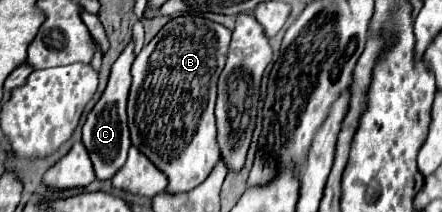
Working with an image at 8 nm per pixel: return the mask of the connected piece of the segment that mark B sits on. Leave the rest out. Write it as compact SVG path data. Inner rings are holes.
M177 16L171 18L155 38L143 46L133 62L133 84L129 90L127 116L131 142L137 146L157 168L169 176L169 192L189 192L199 186L219 160L217 128L215 128L215 98L217 78L225 66L231 42L231 30L223 24L211 22L203 16Z

